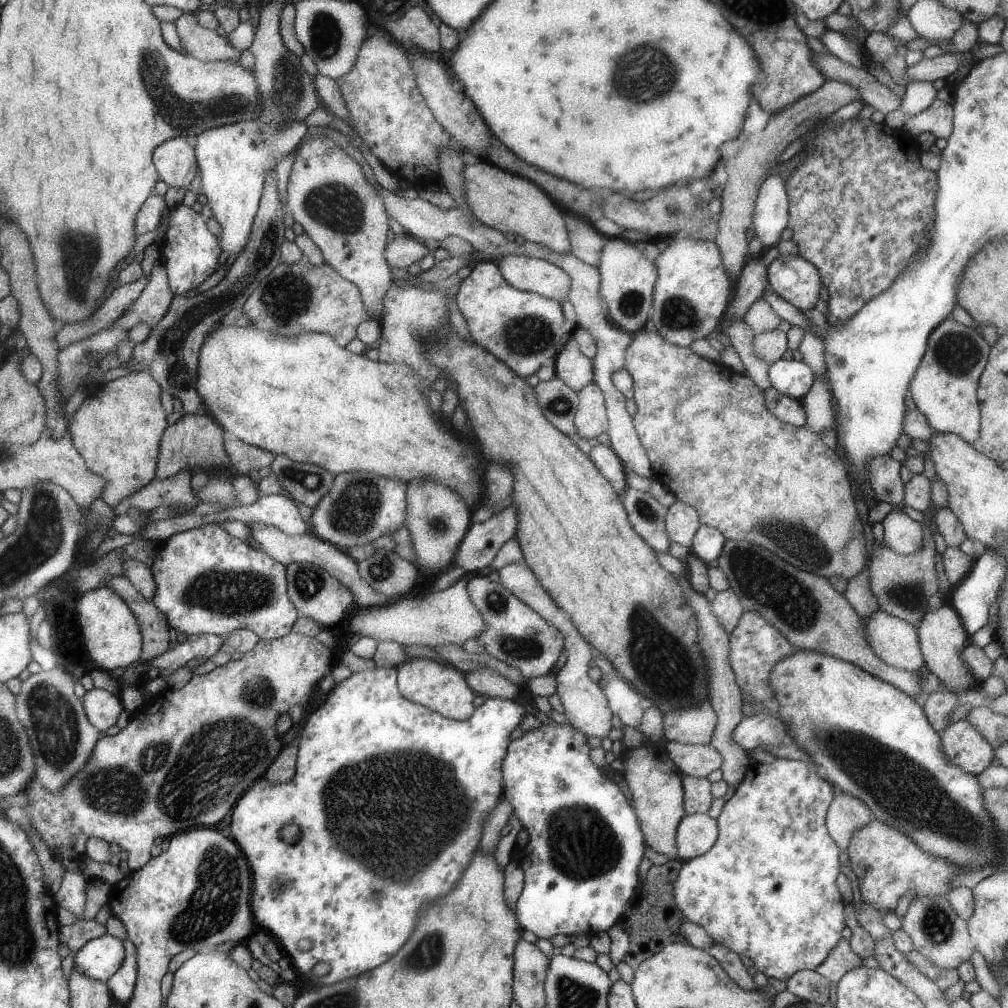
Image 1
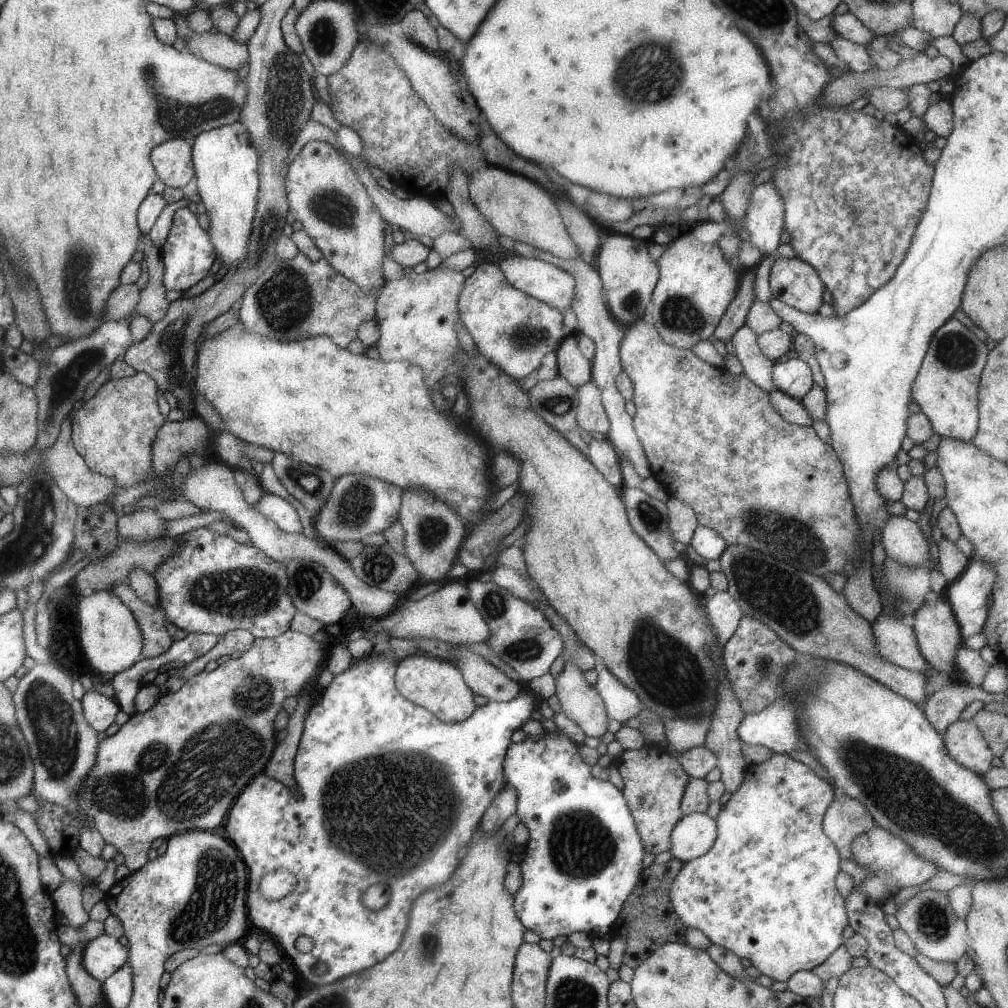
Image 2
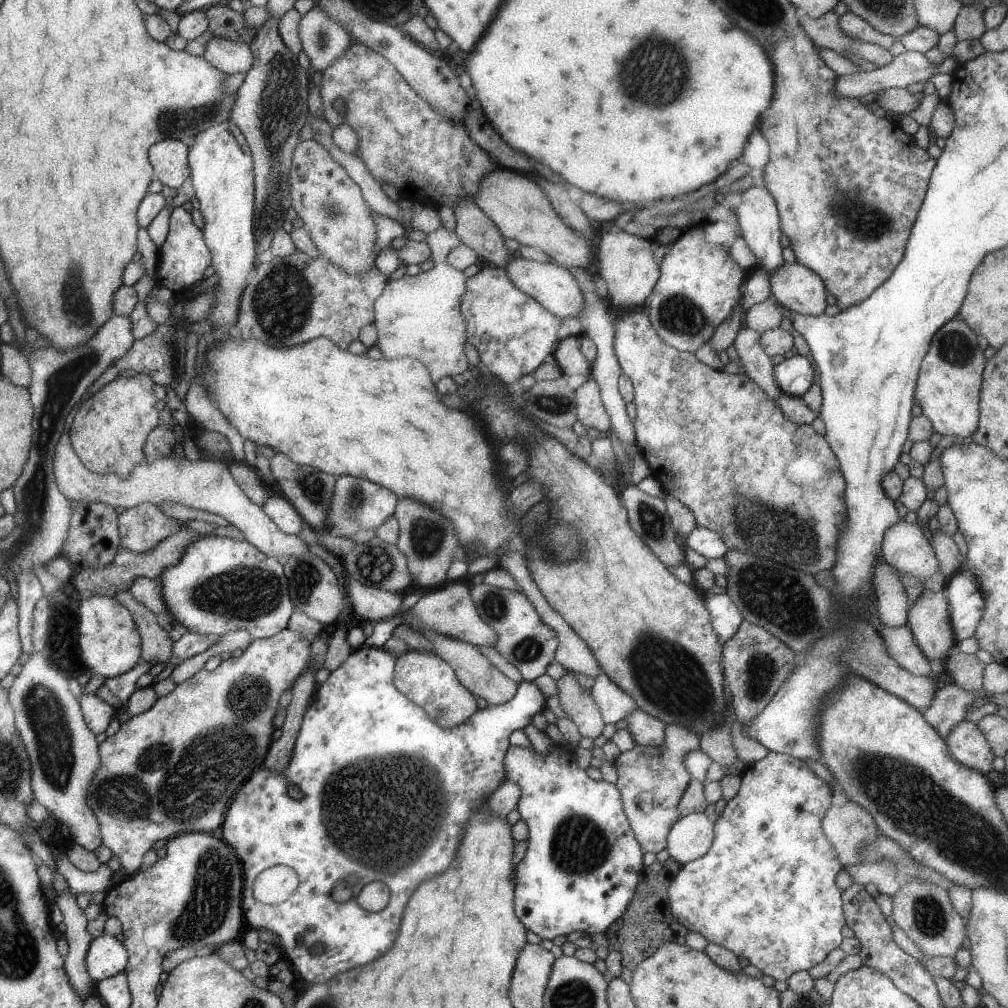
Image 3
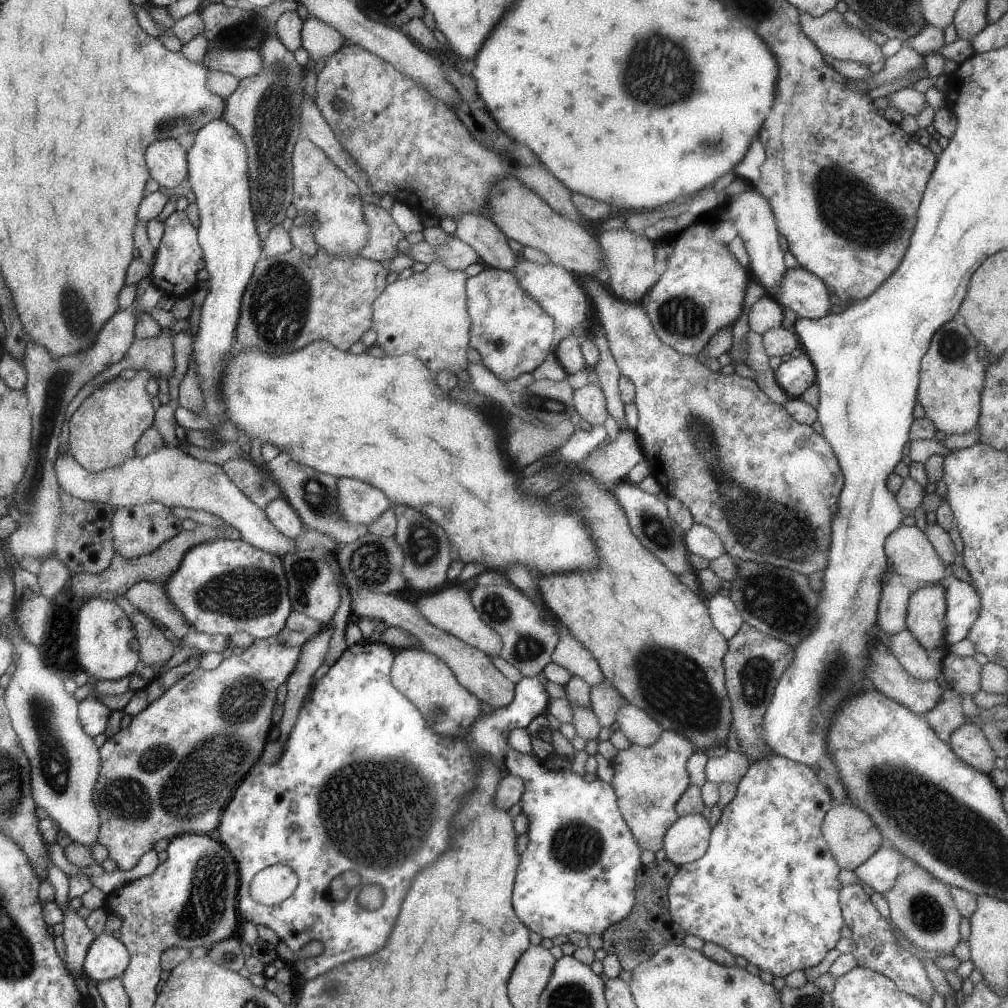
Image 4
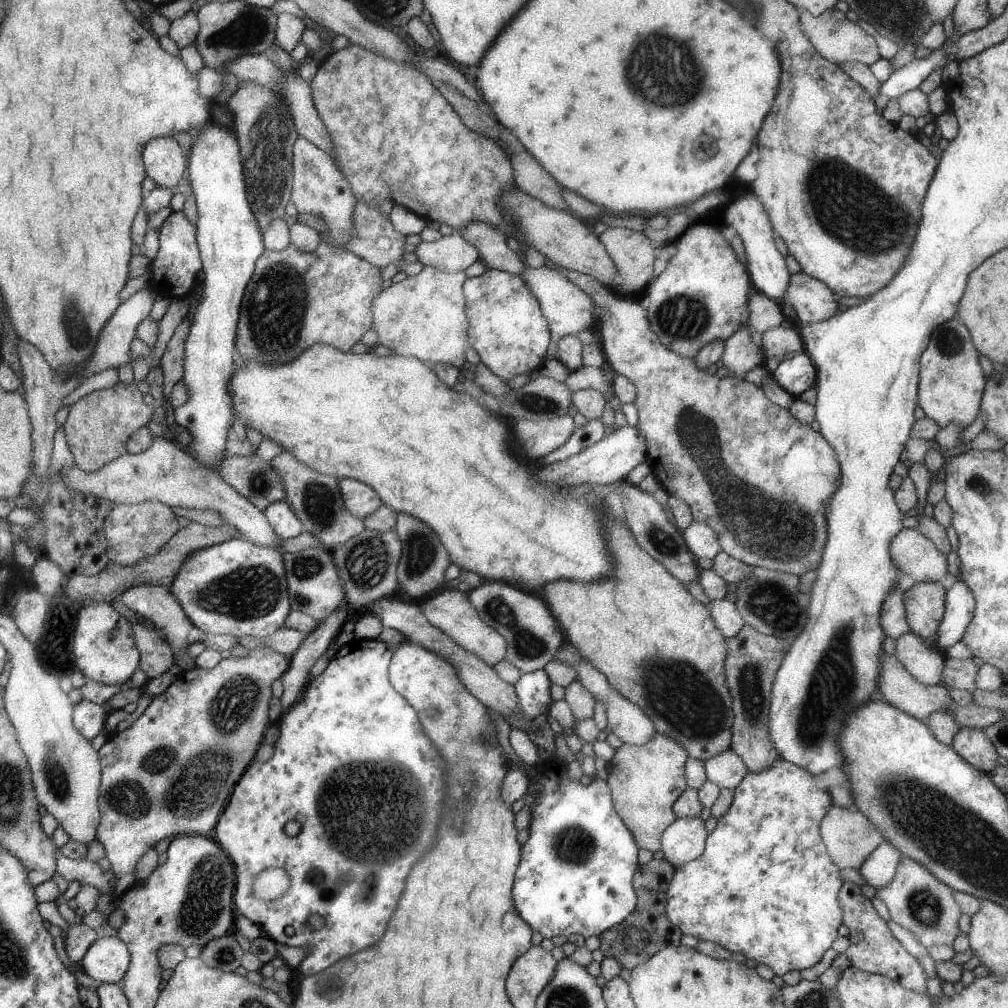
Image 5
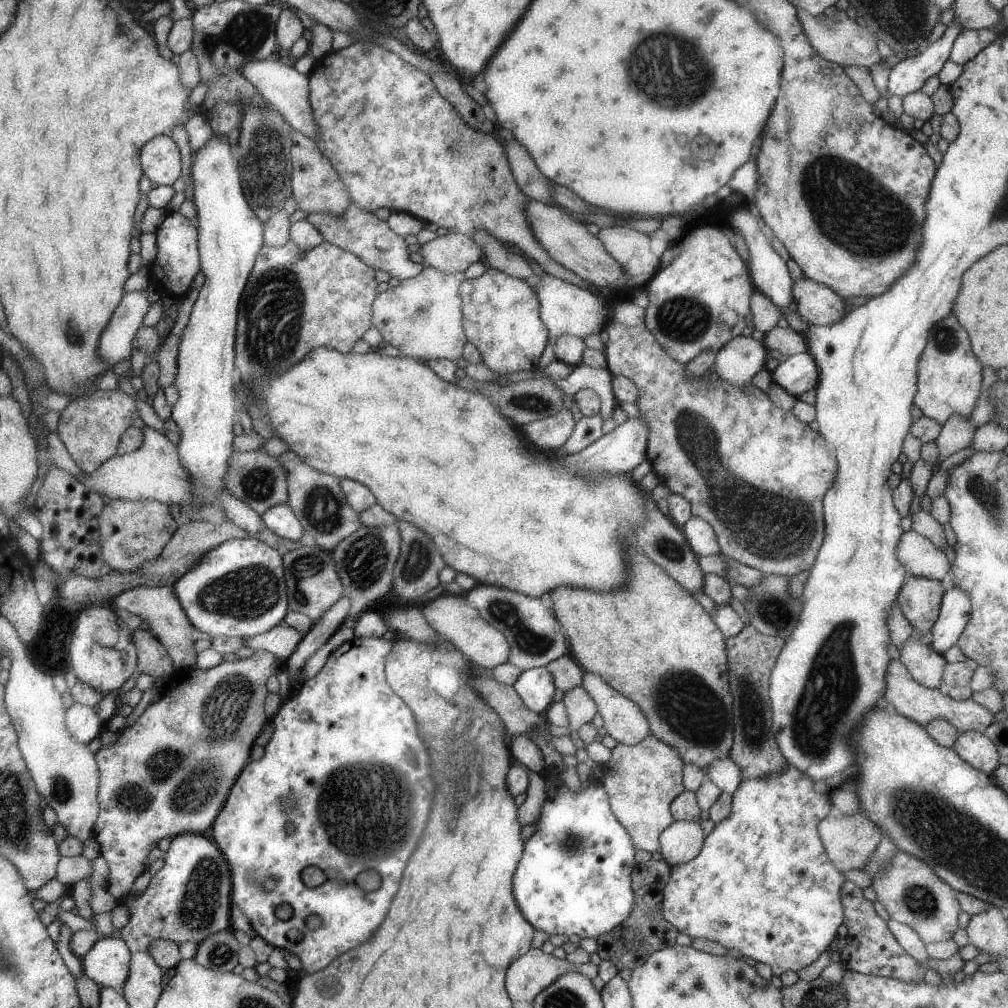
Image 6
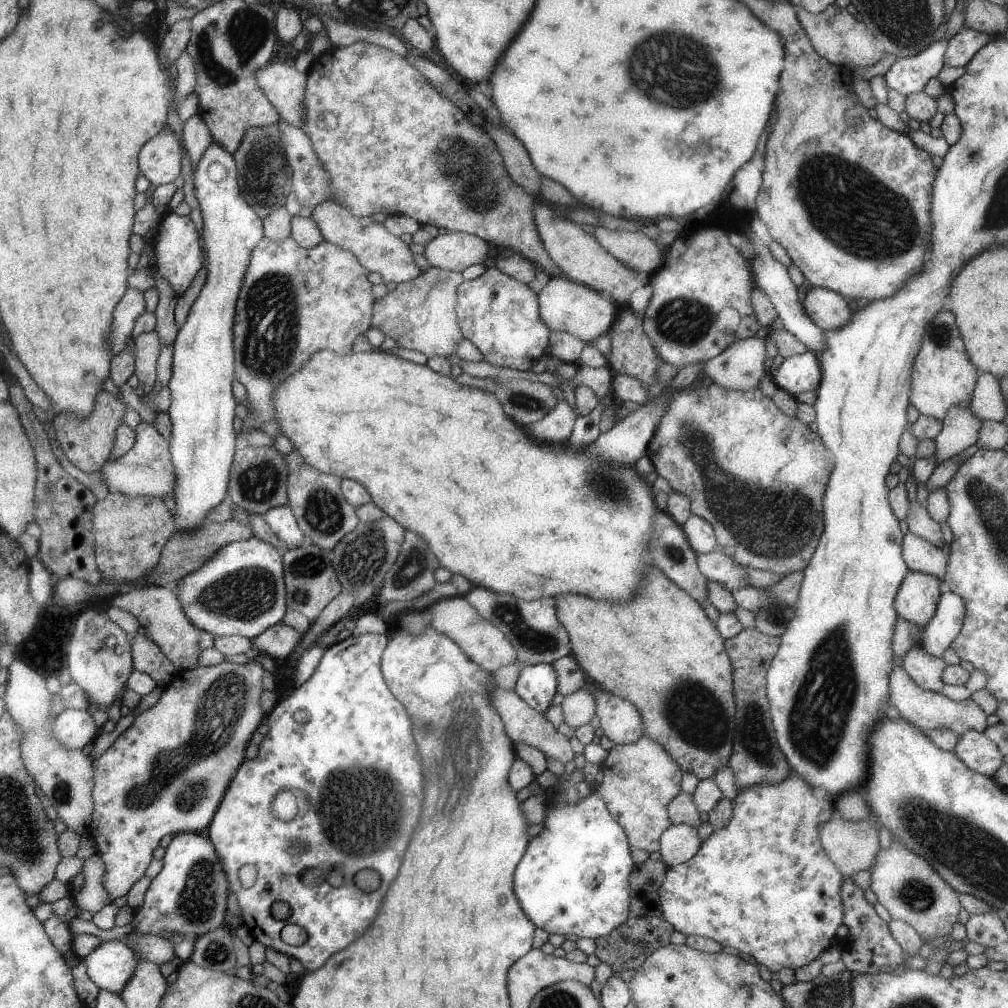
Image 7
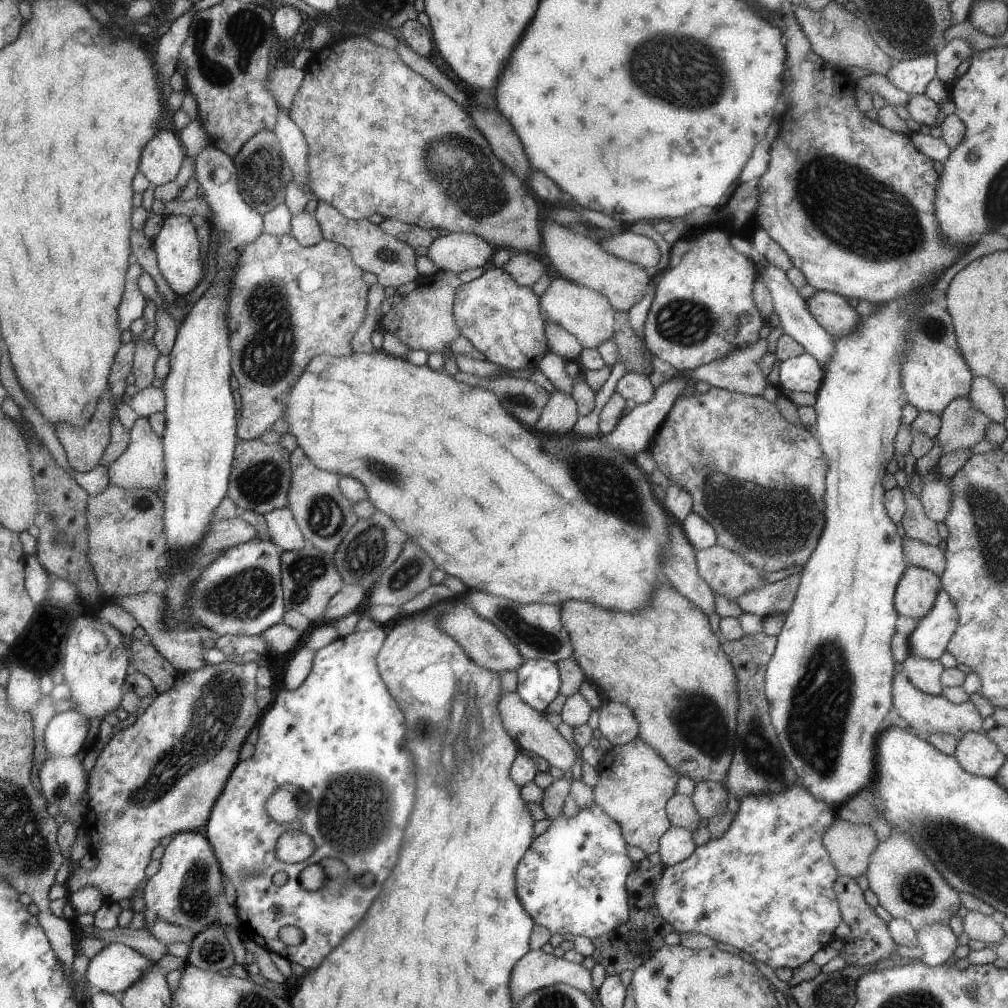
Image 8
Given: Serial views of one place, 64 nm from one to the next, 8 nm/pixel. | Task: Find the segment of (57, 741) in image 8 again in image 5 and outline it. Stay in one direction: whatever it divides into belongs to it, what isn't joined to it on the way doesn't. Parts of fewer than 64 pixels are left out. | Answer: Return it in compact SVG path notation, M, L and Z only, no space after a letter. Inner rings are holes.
M82 699L74 710L74 725L85 738L93 740L97 734L102 734L105 730L109 713L105 710L105 705Z

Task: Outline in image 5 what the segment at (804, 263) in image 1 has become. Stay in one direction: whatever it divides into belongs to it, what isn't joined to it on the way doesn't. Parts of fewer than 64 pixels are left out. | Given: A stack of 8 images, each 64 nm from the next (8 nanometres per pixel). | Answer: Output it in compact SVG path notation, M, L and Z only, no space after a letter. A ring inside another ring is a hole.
M801 271L790 275L789 285L782 294L781 303L784 302L792 306L801 323L814 323L833 317L837 308L830 287Z

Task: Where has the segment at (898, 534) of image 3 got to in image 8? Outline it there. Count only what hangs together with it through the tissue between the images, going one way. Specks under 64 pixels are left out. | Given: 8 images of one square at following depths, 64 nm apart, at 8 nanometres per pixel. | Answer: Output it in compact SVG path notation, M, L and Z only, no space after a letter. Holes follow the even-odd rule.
M907 535L903 538L903 554L906 554L908 566L927 569L938 577L946 569L944 552L937 546L925 544Z

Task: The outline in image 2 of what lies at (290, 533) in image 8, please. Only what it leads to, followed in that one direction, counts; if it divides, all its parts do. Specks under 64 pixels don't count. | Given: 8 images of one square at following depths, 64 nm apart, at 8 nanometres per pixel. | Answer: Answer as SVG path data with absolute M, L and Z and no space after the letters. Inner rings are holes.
M270 493L252 505L255 511L272 520L283 532L301 533L301 523L297 512L289 501Z

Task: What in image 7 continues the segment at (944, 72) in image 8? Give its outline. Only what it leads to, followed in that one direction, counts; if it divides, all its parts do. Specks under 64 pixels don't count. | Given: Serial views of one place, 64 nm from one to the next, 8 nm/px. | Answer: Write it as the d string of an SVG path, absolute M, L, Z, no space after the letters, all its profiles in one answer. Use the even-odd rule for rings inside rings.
M962 28L948 40L942 64L946 67L966 65L989 40L992 38L988 34Z

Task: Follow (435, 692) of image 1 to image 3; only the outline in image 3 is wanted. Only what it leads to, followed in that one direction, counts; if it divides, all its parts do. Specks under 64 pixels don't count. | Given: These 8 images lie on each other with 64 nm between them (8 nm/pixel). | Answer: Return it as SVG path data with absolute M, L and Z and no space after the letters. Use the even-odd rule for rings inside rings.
M407 650L394 662L393 685L411 702L422 707L440 727L449 728L467 721L477 710L471 691L462 685L450 663L433 653Z

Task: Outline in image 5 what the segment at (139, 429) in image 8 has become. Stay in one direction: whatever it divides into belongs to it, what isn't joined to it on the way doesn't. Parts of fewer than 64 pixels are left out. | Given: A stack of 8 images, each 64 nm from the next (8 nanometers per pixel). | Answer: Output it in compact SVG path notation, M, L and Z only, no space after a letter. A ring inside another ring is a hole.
M154 437L147 450L137 454L127 453L98 471L88 473L74 464L70 467L63 467L58 474L64 477L64 481L73 490L98 496L106 501L114 502L116 505L134 505L143 501L157 501L168 507L183 507L184 509L194 509L196 511L209 509L219 514L221 522L236 528L242 534L243 539L277 552L280 550L278 543L283 539L275 534L263 511L255 508L246 498L243 498L243 495L240 495L232 486L229 486L229 483L226 483L220 477L217 469L200 465L198 460L195 460L191 455L175 448L169 438Z

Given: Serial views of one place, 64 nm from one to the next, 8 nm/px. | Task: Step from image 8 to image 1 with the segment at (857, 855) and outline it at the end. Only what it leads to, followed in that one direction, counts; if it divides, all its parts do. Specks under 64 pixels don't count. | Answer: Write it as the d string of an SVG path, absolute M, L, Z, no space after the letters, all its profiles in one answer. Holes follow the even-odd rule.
M835 793L826 810L826 827L830 837L839 845L840 849L848 847L852 832L862 828L874 819L867 805L850 794Z

